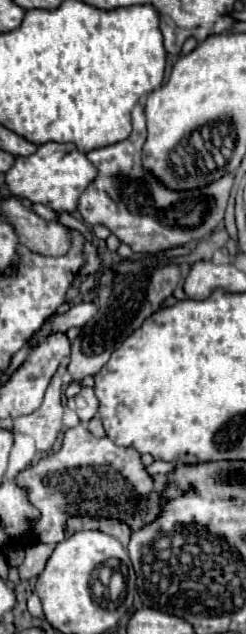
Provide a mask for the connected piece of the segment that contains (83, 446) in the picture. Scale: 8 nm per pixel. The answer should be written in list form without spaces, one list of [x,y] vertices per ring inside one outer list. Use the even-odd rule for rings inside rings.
[[[77,425],[65,433],[63,439],[63,449],[57,453],[47,455],[45,459],[41,459],[37,465],[21,471],[17,475],[17,483],[21,487],[25,487],[29,491],[29,499],[31,503],[41,511],[41,519],[35,523],[33,535],[29,535],[29,539],[25,539],[23,543],[59,543],[65,535],[65,521],[69,515],[99,515],[99,517],[115,517],[125,521],[131,531],[141,529],[145,523],[153,521],[159,511],[161,511],[161,491],[153,489],[153,481],[151,477],[145,473],[145,467],[141,463],[141,457],[135,449],[125,449],[115,445],[109,437],[93,437],[85,425]]]

